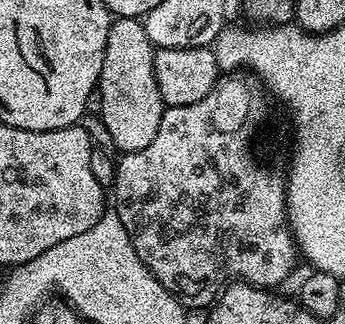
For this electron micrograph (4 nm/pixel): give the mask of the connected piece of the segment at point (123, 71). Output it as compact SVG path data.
M121 16L112 21L106 34L98 100L99 96L98 115L121 153L137 152L150 146L154 134L158 134L158 122L162 122L166 105L162 94L158 94L158 82L154 78L154 47L137 17Z

